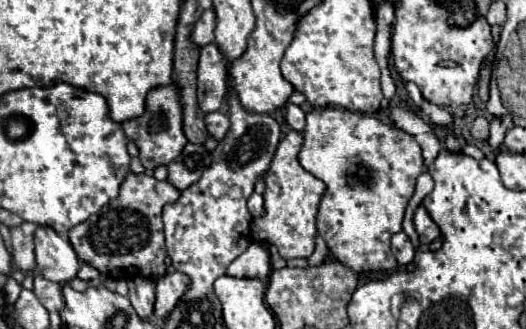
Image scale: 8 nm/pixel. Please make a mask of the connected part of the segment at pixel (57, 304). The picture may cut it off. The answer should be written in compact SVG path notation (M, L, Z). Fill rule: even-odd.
M36 274L34 276L34 290L32 290L38 300L44 304L48 312L58 312L64 308L64 296L62 296L62 286L58 282L50 282L44 276Z

